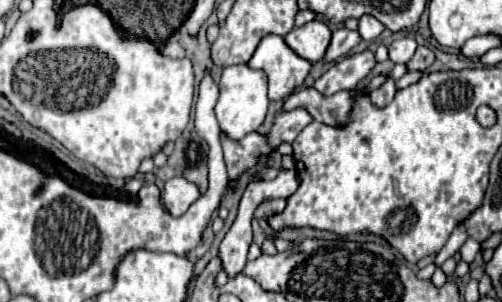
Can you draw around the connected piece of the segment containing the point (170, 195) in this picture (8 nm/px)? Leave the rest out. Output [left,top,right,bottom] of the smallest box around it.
[163,177,201,217]

